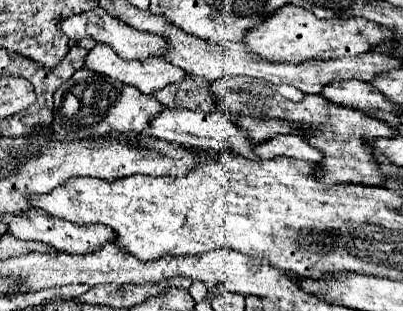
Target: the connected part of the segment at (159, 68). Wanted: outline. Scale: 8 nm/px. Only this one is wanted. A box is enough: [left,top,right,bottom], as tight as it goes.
[83,45,187,93]

